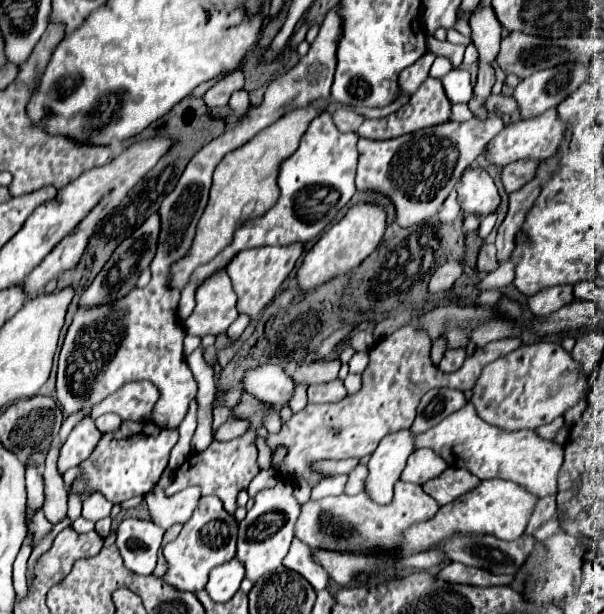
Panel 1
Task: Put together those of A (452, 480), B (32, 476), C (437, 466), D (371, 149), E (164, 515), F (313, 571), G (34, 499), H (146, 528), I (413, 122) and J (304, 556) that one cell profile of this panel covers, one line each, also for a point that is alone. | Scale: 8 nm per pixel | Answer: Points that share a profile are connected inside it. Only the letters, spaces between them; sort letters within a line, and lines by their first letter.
A
B G
C
D
E
F J
H
I

